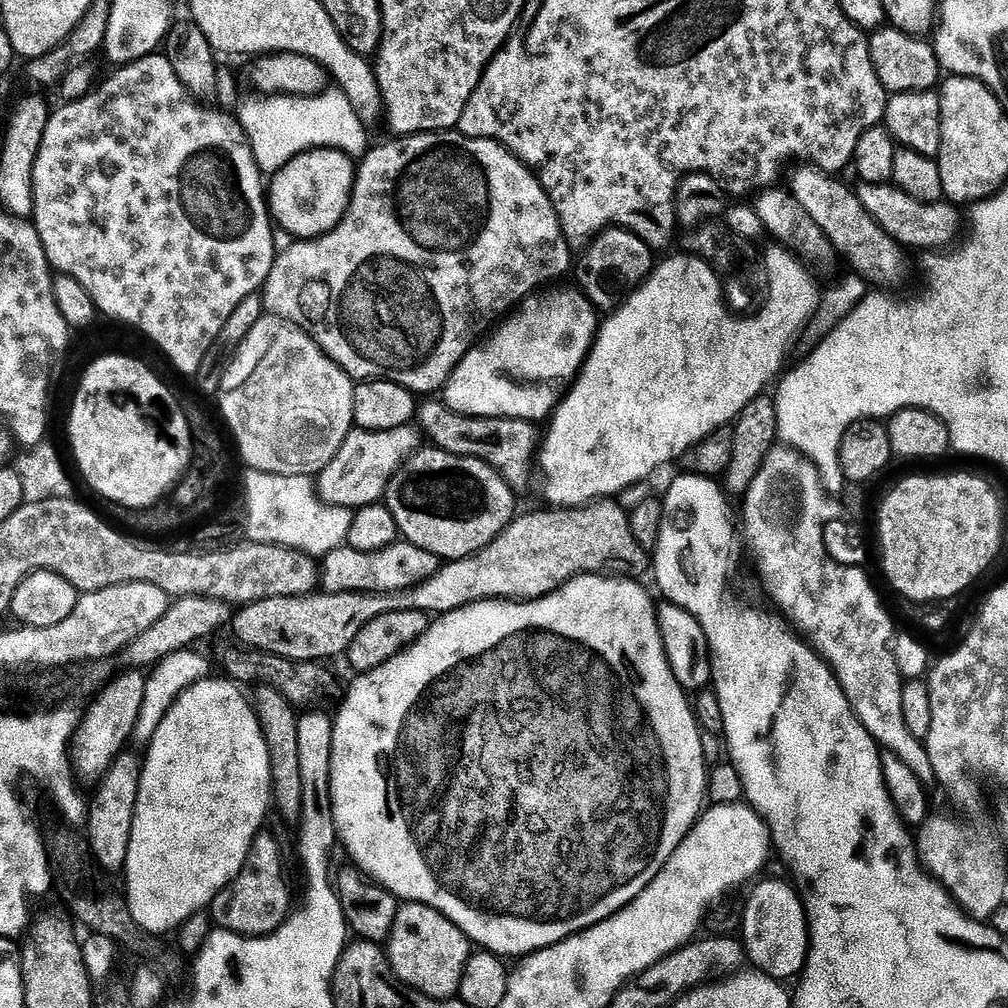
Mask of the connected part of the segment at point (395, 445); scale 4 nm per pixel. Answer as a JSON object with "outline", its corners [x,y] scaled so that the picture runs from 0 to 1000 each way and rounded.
{"outline":[[[409,423],[378,429],[346,429],[339,442],[333,447],[332,454],[316,469],[316,492],[322,498],[350,506],[380,497],[389,471],[418,443],[417,437],[419,438],[418,430]]]}

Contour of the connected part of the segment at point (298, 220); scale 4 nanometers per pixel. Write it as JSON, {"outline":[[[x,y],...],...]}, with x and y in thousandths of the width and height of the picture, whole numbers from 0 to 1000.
{"outline":[[[312,147],[293,155],[289,161],[269,176],[264,197],[268,213],[290,236],[321,234],[336,222],[349,195],[354,164],[350,156],[334,147]]]}

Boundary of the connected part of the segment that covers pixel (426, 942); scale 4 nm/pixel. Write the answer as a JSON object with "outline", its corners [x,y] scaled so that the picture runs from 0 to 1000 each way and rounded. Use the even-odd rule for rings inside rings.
{"outline":[[[397,897],[389,927],[383,934],[385,955],[400,976],[432,992],[449,991],[456,983],[462,954],[470,943],[460,924],[426,897]]]}

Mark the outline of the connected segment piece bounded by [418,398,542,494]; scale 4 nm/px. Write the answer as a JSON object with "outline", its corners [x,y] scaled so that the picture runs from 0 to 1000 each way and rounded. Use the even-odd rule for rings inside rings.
{"outline":[[[436,396],[422,397],[425,398],[422,401],[420,398],[415,405],[415,421],[417,417],[420,432],[424,436],[426,433],[432,443],[438,448],[482,458],[508,483],[509,488],[519,490],[523,486],[524,475],[528,472],[528,463],[533,463],[534,445],[538,440],[537,430],[532,430],[533,422],[529,418],[511,417],[505,413],[460,413],[449,409]]]}

